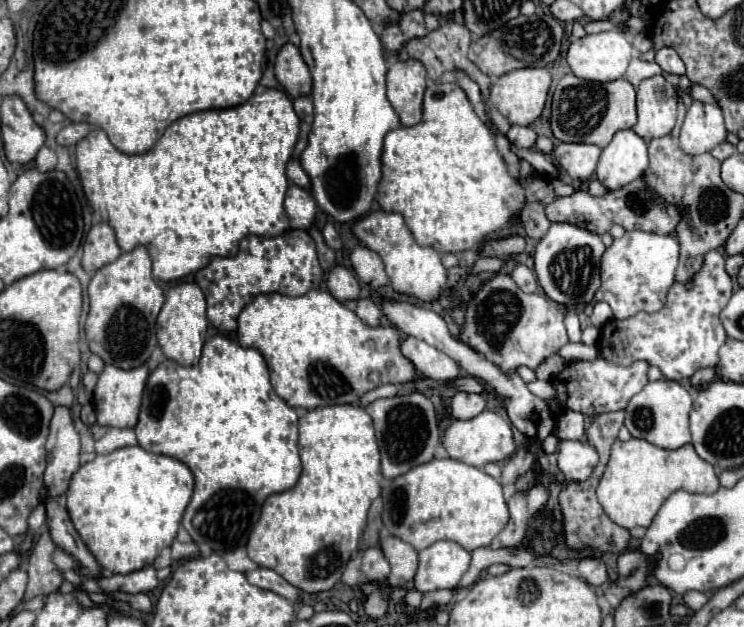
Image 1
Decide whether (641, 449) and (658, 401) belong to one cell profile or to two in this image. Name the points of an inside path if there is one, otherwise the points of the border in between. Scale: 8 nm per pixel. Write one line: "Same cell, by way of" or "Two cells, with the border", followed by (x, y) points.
Two cells, with the border (632, 437), (647, 440), (647, 442), (665, 450), (677, 450), (677, 448), (682, 448), (692, 443)

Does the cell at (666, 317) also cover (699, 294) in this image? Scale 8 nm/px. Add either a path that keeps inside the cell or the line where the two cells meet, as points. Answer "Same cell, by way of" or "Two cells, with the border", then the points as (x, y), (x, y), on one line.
Same cell, by way of (693, 324)

